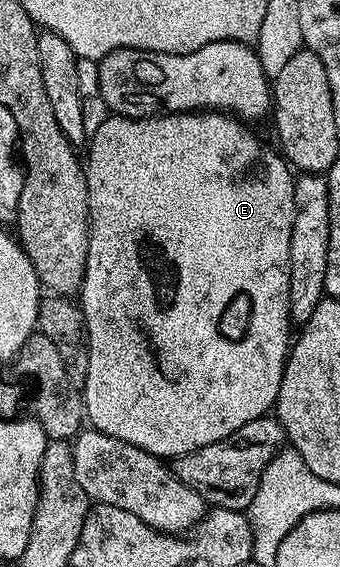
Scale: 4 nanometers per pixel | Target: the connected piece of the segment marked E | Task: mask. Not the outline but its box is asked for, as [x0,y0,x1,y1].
[77,111,295,459]

